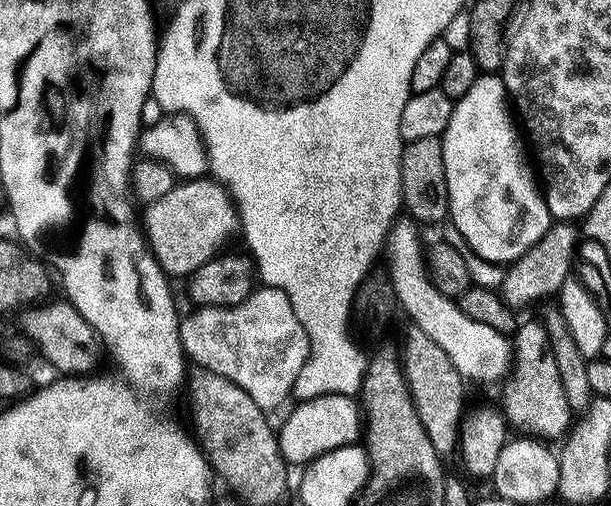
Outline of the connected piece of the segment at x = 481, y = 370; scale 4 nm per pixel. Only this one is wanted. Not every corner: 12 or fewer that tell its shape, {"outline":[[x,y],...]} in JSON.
{"outline":[[419,225],[385,243],[399,307],[469,383],[511,375],[509,335],[433,287]]}

